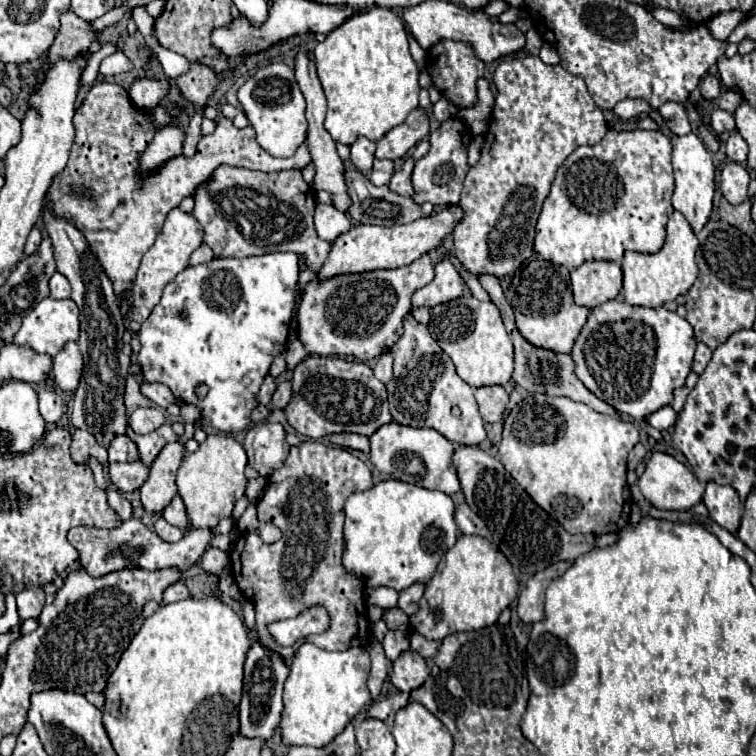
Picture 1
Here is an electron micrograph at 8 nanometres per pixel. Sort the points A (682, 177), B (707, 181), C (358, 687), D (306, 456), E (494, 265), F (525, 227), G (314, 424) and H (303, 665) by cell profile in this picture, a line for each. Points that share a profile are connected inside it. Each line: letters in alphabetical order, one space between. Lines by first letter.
A B
C H
D
E F
G

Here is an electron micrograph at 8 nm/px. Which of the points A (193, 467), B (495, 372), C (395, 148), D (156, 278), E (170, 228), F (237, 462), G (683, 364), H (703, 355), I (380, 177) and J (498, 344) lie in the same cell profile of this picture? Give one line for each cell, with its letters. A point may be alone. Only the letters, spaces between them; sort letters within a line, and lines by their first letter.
A F
B J
C
D E
G
H
I

